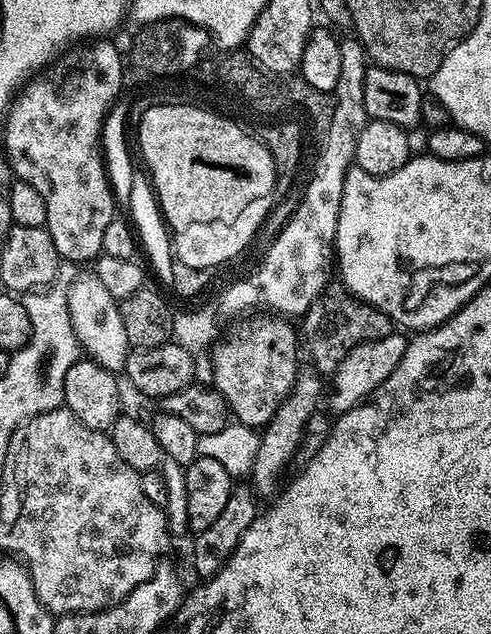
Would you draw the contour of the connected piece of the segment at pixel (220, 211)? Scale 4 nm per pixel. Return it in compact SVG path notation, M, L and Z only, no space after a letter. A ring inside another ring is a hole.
M155 104L142 113L138 124L140 130L140 151L144 154L144 163L150 182L155 188L156 197L159 200L160 210L163 212L165 222L169 225L172 221L186 221L187 219L203 220L212 223L223 218L228 218L229 211L237 211L238 205L249 203L255 195L261 195L262 189L267 189L268 183L274 178L274 168L270 153L265 149L253 134L249 133L239 122L225 118L205 106L192 106L190 104Z

